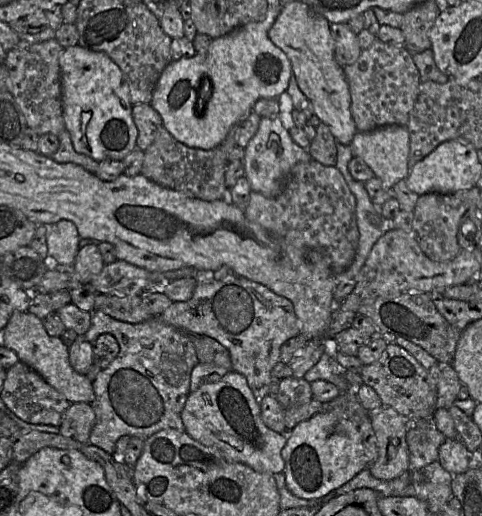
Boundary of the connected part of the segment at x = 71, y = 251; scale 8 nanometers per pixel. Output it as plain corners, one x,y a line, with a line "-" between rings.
63,219
48,226
47,257
53,258
60,265
72,266
80,249
80,240
78,230
70,220

